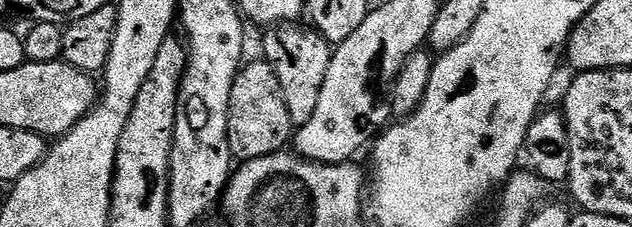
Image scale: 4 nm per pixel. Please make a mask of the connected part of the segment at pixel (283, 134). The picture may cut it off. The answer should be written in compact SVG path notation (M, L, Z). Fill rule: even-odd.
M257 57L254 63L246 62L231 85L231 101L227 117L227 141L234 160L244 161L268 155L280 155L290 146L294 134L291 113L287 113L287 101L283 101L283 85L279 85L275 69L271 69L271 65L263 57Z

